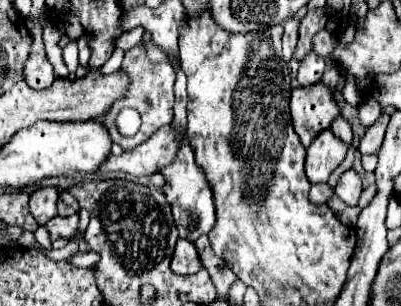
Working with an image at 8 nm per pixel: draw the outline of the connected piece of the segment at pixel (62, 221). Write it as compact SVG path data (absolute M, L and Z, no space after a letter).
M78 214L74 216L68 216L68 218L62 218L62 216L56 216L52 222L46 224L46 228L50 230L50 238L56 240L56 238L74 238L74 236L80 236L82 232L78 232Z

